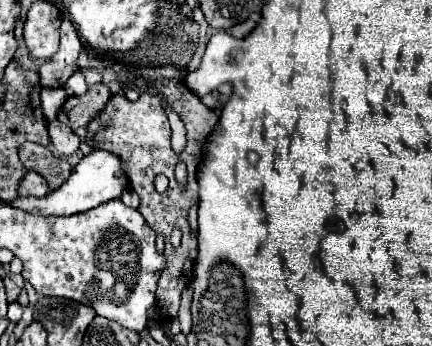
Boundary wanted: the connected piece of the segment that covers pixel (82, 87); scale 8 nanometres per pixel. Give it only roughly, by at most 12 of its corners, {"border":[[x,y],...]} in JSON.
{"border":[[74,72],[64,84],[68,96],[86,92],[84,74]]}

